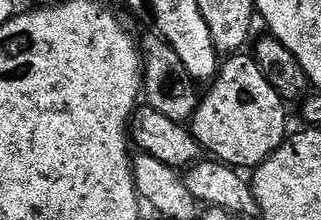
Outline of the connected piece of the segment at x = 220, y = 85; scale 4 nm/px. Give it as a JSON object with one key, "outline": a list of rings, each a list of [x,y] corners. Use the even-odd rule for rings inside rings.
{"outline":[[[247,52],[232,53],[228,57],[215,87],[202,95],[199,110],[193,117],[195,139],[208,151],[214,150],[214,157],[236,168],[254,168],[263,163],[273,152],[282,148],[289,137],[287,131],[287,106],[280,87],[269,77],[259,59]]]}

